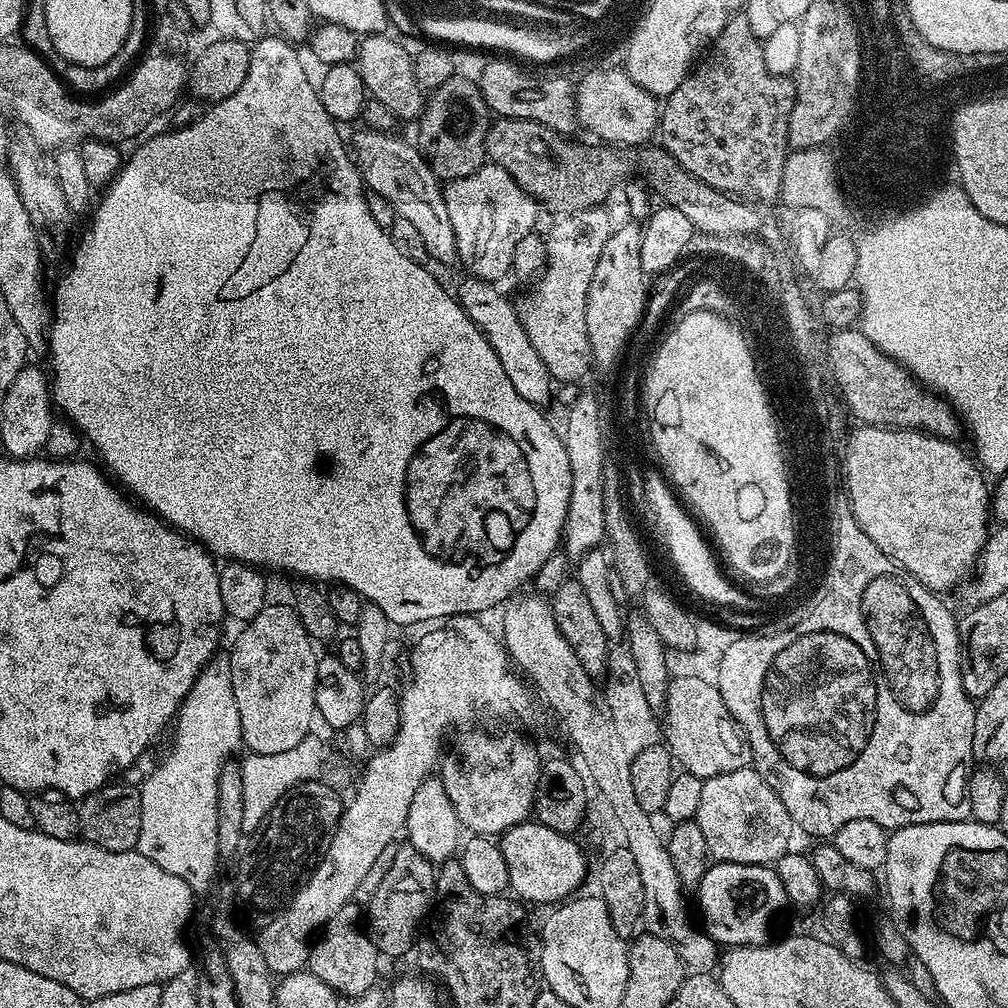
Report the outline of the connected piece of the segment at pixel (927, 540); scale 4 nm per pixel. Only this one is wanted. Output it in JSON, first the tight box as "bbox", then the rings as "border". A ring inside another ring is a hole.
{"bbox":[842,426,990,594],"border":[[[856,426],[856,429],[851,429],[844,448],[842,473],[842,480],[844,481],[842,484],[847,491],[853,516],[858,522],[858,526],[862,526],[866,538],[870,538],[870,542],[874,542],[874,546],[878,546],[878,550],[882,550],[882,554],[889,556],[894,563],[906,569],[914,578],[918,578],[918,582],[922,582],[922,586],[926,586],[937,594],[945,594],[944,592],[958,587],[960,583],[963,585],[973,575],[976,559],[980,557],[984,543],[988,541],[990,535],[990,527],[988,528],[990,488],[989,485],[984,485],[985,473],[978,467],[977,461],[969,453],[968,457],[958,445],[959,443],[943,440],[940,436],[929,436],[928,433],[919,430],[893,428],[891,426]]]}

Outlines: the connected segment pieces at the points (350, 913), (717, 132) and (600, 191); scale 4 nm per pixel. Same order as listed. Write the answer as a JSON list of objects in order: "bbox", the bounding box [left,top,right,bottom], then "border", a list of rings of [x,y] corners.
[{"bbox":[307,902,380,996],"border":[[[350,902],[342,906],[342,910],[338,910],[338,914],[334,914],[334,918],[330,918],[330,922],[315,937],[308,954],[307,967],[341,996],[361,996],[377,987],[376,975],[380,972],[380,963],[380,951],[362,927],[361,905]]]},{"bbox":[658,14,796,202],"border":[[[737,14],[728,21],[728,24],[722,30],[722,34],[718,34],[718,38],[712,41],[706,55],[688,73],[688,77],[680,83],[678,90],[671,92],[663,101],[662,113],[659,115],[658,140],[660,138],[661,142],[664,143],[661,144],[663,151],[667,152],[669,156],[674,157],[691,176],[698,178],[702,182],[706,182],[710,186],[714,186],[719,192],[726,192],[737,198],[747,198],[752,202],[760,202],[756,200],[775,201],[779,197],[780,189],[783,186],[784,163],[787,162],[790,155],[788,123],[790,122],[793,104],[795,103],[795,94],[796,85],[793,77],[791,75],[772,73],[767,68],[763,43],[752,32],[747,16]]]},{"bbox":[484,118,632,214],"border":[[[496,118],[489,123],[486,134],[486,146],[484,147],[487,159],[491,163],[502,166],[530,194],[536,199],[537,205],[553,208],[556,214],[569,212],[581,212],[587,208],[603,205],[604,199],[615,190],[616,184],[620,184],[628,176],[632,164],[623,156],[621,149],[616,146],[598,146],[591,148],[588,144],[575,144],[574,141],[563,132],[555,132],[552,128],[542,126],[533,120],[509,120]]]}]

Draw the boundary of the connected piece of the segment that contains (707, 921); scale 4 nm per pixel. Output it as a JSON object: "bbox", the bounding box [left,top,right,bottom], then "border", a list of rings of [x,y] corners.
{"bbox":[698,863,788,948],"border":[[[713,863],[706,870],[698,889],[700,912],[704,915],[703,931],[708,933],[720,946],[741,948],[755,944],[767,944],[773,935],[772,927],[780,920],[788,904],[788,895],[778,878],[775,867],[763,864],[722,864]]]}

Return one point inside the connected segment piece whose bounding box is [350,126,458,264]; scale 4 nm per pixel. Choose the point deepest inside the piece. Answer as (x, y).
(394, 168)

